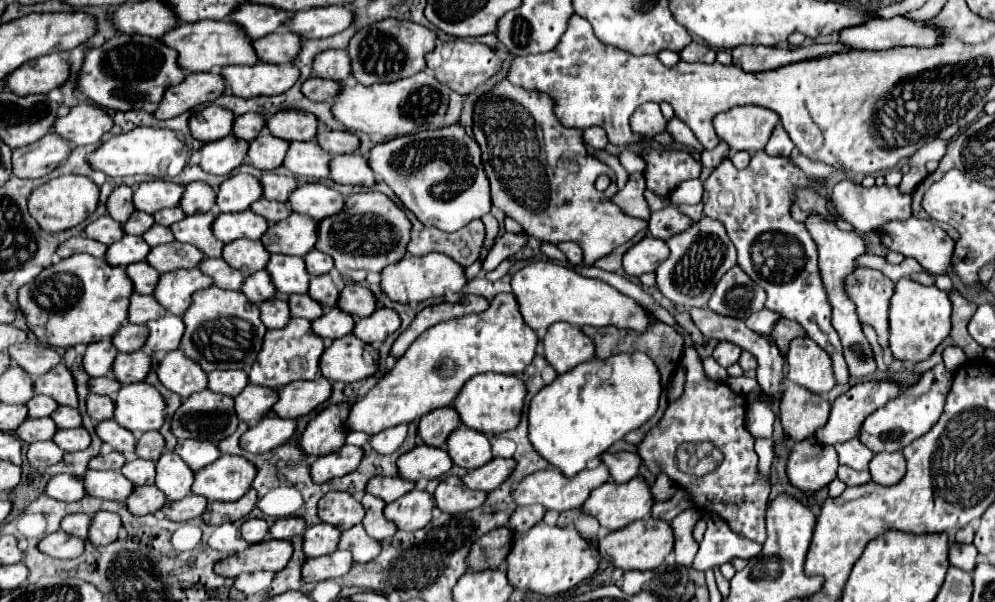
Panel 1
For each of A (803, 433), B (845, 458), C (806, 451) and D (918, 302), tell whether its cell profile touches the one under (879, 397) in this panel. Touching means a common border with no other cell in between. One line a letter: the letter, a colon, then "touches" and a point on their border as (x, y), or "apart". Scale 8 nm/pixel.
A: touches (825, 423)
B: touches (846, 440)
C: touches (823, 443)
D: apart

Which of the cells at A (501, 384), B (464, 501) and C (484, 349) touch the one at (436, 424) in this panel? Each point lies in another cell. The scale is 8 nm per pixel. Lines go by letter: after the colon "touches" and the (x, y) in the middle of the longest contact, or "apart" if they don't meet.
A: touches (457, 414)
B: apart
C: touches (434, 410)

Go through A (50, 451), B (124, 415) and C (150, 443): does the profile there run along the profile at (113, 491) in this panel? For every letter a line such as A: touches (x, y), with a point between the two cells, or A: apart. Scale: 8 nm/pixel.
A: apart
B: apart
C: apart

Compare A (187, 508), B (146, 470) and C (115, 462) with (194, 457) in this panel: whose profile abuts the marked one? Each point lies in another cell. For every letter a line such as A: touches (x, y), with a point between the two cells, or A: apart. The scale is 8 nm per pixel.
A: apart
B: apart
C: apart

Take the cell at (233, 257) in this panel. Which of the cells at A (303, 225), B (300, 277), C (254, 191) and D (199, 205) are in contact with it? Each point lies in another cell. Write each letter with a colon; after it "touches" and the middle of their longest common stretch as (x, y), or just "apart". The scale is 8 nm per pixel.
A: touches (264, 247)
B: touches (267, 262)
C: apart
D: apart

